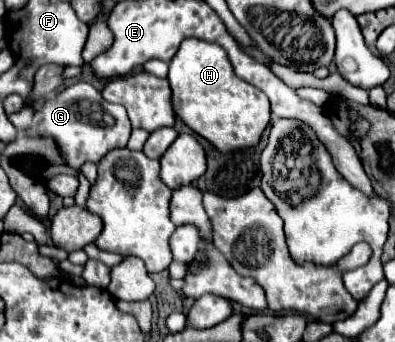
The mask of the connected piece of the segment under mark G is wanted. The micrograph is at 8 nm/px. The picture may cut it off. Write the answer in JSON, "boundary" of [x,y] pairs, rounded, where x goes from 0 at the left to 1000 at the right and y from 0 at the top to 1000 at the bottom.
{"boundary":[[[187,243],[152,272],[116,284],[91,330],[71,401],[132,401],[152,442],[152,459],[177,494],[203,494],[213,477],[248,477],[268,447],[289,436],[309,436],[329,401],[329,348],[309,307],[273,301],[253,266],[243,266],[228,243]]]}

